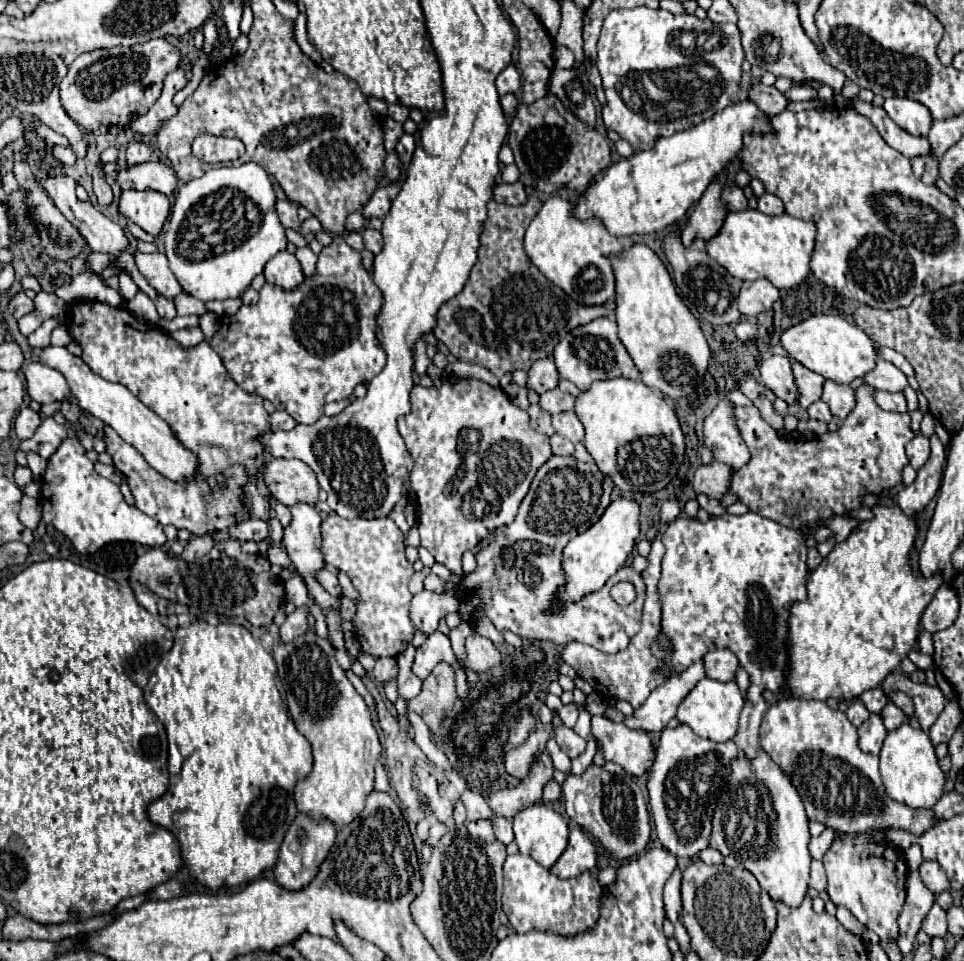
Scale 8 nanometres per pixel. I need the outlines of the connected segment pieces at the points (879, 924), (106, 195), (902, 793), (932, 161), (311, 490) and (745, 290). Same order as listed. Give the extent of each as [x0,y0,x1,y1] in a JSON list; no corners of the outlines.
[[823,830,907,942],[93,164,113,204],[879,722,945,810],[911,154,939,184],[263,458,321,506],[737,278,779,316]]

